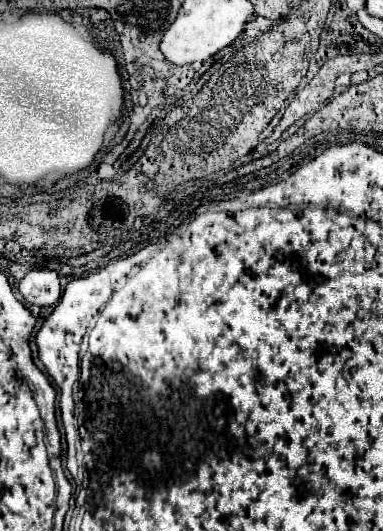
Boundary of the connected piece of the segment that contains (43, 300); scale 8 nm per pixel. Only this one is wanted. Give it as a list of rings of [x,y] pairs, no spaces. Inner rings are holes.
[[[49,269],[31,271],[19,281],[19,291],[21,291],[21,297],[31,305],[37,305],[37,307],[55,305],[61,297],[59,275]]]

